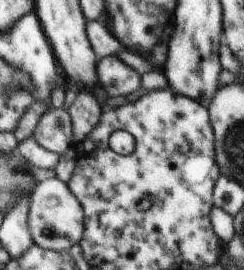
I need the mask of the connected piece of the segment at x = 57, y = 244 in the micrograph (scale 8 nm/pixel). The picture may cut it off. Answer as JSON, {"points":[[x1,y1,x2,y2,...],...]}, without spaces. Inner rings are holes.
{"points":[[46,179,36,183,29,194,28,229,35,245,53,251,69,251,79,243,84,232,84,213,78,199,60,179]]}

